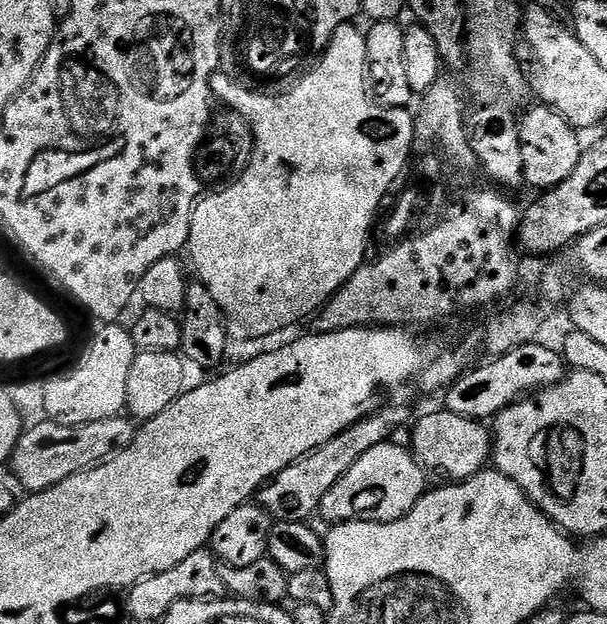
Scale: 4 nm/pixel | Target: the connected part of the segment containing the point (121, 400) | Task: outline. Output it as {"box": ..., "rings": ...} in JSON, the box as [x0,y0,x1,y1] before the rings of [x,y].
{"box":[45,323,139,425],"rings":[[[105,323],[100,328],[70,373],[61,373],[45,381],[48,420],[60,425],[86,425],[126,412],[127,375],[131,375],[131,363],[135,363],[139,350],[133,342],[132,332],[126,326],[124,329],[121,323]]]}

